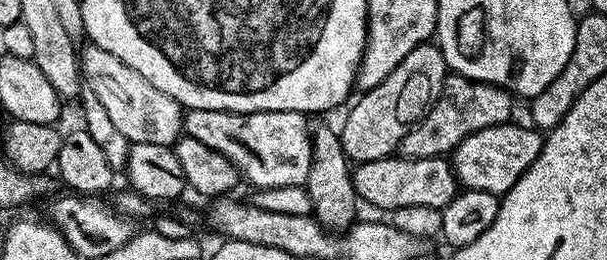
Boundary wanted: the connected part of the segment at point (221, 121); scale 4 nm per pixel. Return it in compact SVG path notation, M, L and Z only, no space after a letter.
M190 109L183 117L186 135L217 150L256 189L306 185L311 169L312 129L302 112L210 112Z

